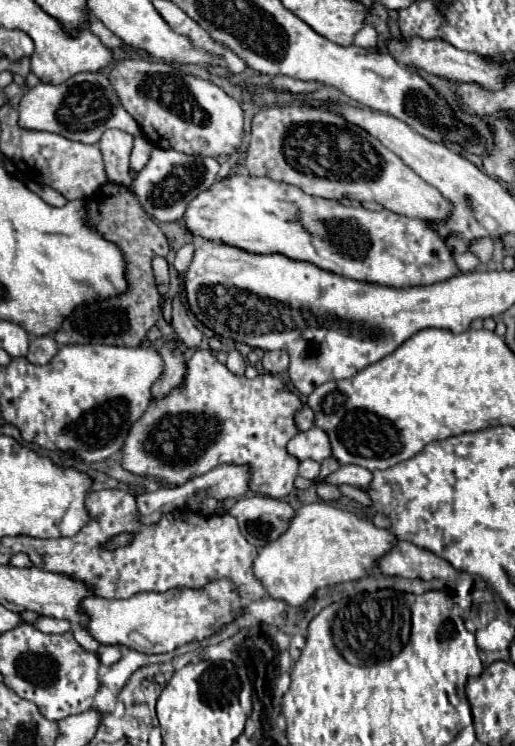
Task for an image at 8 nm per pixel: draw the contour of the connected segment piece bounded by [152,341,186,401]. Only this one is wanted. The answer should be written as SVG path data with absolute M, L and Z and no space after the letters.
M166 341L162 347L162 359L164 359L164 373L162 377L152 385L152 399L164 399L172 389L176 389L176 385L182 383L184 371L186 371L186 361L182 351L176 347L174 341Z

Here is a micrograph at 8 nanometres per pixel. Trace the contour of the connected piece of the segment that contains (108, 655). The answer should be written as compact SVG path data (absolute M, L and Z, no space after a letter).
M100 647L98 649L98 659L102 665L112 665L120 659L120 649L118 647Z

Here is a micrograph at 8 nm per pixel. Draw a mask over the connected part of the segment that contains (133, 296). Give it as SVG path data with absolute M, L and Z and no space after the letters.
M104 183L98 193L86 199L86 225L98 229L98 233L120 247L126 261L126 281L128 289L110 299L96 299L94 303L80 305L74 309L54 333L58 345L70 343L102 343L102 345L124 345L124 347L140 347L146 339L148 331L160 319L160 293L154 283L152 259L156 255L168 255L168 243L160 227L152 221L152 217L144 211L140 199L124 185Z

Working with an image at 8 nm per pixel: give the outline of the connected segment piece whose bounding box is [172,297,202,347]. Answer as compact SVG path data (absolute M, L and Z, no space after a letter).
M176 297L172 301L172 327L184 347L200 347L202 333L194 327L190 317L186 315L186 309L184 309L180 297Z

